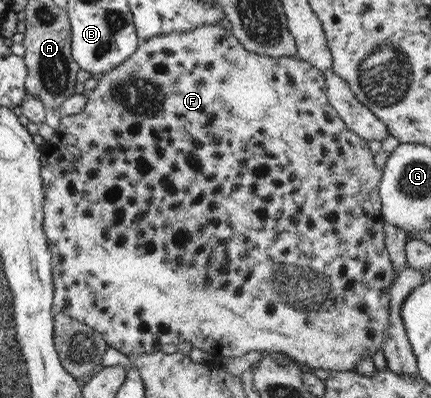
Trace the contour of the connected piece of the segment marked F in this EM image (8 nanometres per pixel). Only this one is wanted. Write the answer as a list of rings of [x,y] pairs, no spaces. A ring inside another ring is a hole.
[[[217,23],[214,25],[201,25],[194,29],[182,33],[161,34],[143,41],[137,45],[135,52],[126,58],[119,66],[113,68],[109,72],[102,75],[101,79],[97,80],[97,85],[88,91],[86,103],[83,110],[73,115],[61,115],[59,125],[55,129],[53,136],[47,145],[40,146],[40,177],[42,182],[42,191],[44,192],[42,211],[43,211],[43,232],[47,241],[47,248],[51,255],[51,276],[53,281],[53,298],[52,308],[54,312],[65,313],[68,317],[81,321],[89,326],[95,332],[99,332],[107,347],[111,347],[117,352],[132,358],[137,355],[147,355],[160,351],[165,344],[177,345],[181,342],[188,342],[191,347],[195,347],[209,356],[215,357],[239,357],[252,351],[261,351],[266,354],[284,354],[287,355],[292,362],[295,362],[306,369],[323,369],[324,371],[355,371],[357,363],[361,357],[371,357],[375,351],[383,347],[384,326],[388,326],[388,304],[390,304],[390,296],[388,290],[394,279],[394,270],[389,261],[387,251],[385,250],[385,232],[383,231],[384,220],[382,219],[380,208],[381,201],[378,197],[378,184],[381,178],[381,169],[373,164],[373,158],[369,153],[367,141],[364,141],[358,134],[349,130],[345,123],[339,118],[335,109],[328,103],[326,97],[326,84],[324,74],[311,66],[308,62],[295,57],[279,57],[271,58],[260,54],[252,53],[245,50],[241,43],[229,33],[229,29],[223,28]],[[263,260],[267,262],[267,270],[263,270],[265,274],[227,274],[227,272],[261,272],[261,268],[265,268]],[[287,268],[291,272],[299,270],[299,272],[307,272],[307,280],[311,284],[321,284],[321,288],[317,290],[307,290],[307,294],[311,292],[315,298],[319,300],[307,300],[307,308],[309,304],[315,306],[311,308],[313,312],[325,312],[325,310],[333,310],[333,320],[325,320],[325,322],[305,322],[309,324],[311,330],[299,332],[301,328],[301,320],[283,320],[283,322],[259,322],[263,320],[263,312],[261,306],[267,306],[269,310],[265,310],[265,318],[273,316],[273,308],[285,308],[285,318],[299,318],[301,314],[307,314],[309,310],[297,310],[293,306],[285,306],[285,298],[281,296],[279,290],[275,290],[277,282],[281,280],[281,276],[287,274]]]

